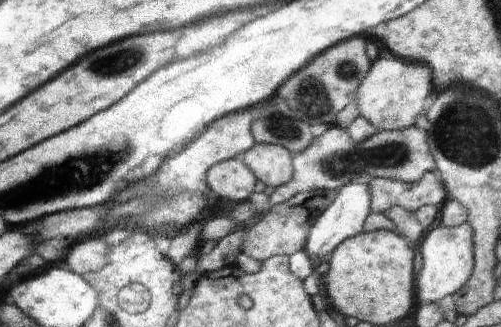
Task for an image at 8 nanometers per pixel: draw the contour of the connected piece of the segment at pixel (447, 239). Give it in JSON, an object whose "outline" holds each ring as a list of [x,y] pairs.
{"outline":[[[467,222],[455,227],[439,225],[421,241],[420,251],[419,301],[422,303],[437,303],[457,293],[473,273],[473,229]]]}

